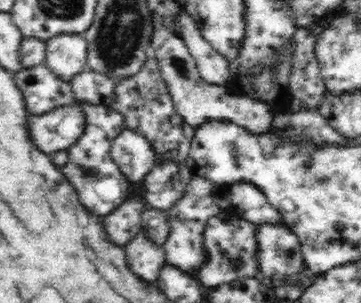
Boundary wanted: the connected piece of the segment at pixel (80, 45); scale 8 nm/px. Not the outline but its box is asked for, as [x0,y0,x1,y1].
[46,33,86,81]

